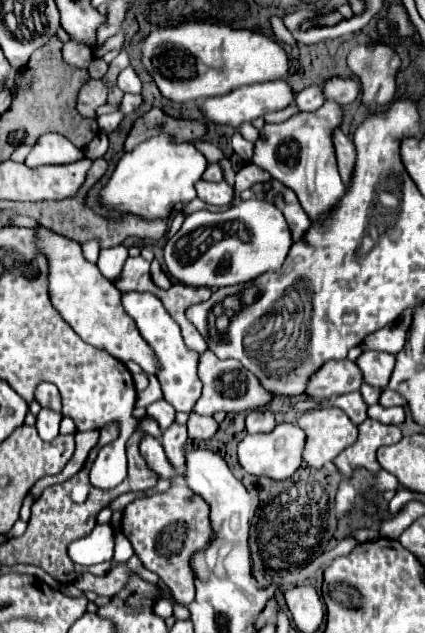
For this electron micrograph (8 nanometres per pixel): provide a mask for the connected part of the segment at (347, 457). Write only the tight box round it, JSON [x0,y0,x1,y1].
[334,420,402,478]

